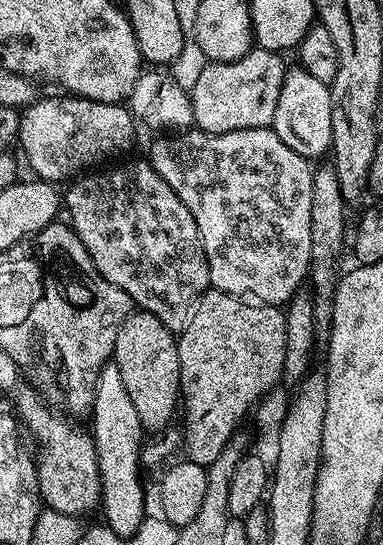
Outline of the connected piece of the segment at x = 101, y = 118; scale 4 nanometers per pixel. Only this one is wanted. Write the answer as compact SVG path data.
M78 97L68 98L51 101L43 99L22 108L17 143L23 146L22 158L25 163L27 158L28 165L35 170L32 172L38 178L48 181L70 180L91 169L86 167L110 155L119 155L135 143L137 123L126 106Z

